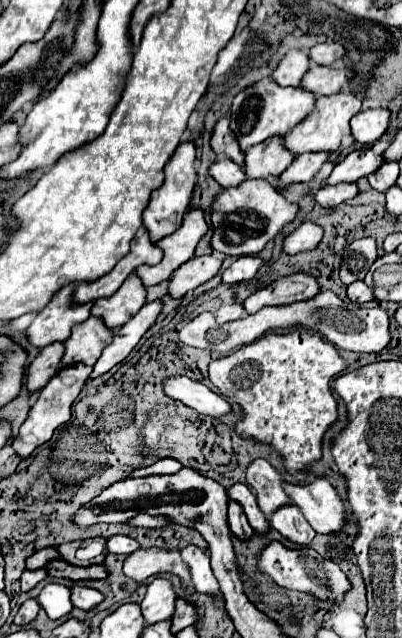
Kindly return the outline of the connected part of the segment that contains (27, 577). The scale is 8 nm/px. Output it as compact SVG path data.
M37 568L37 570L25 570L25 572L21 574L21 592L31 590L31 588L33 588L37 582L41 582L45 576L47 576L45 568Z

